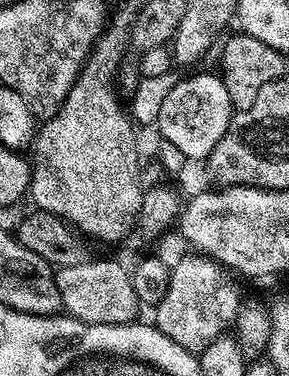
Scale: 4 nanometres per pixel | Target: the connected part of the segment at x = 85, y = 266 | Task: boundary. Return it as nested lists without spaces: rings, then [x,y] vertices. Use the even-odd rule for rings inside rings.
[[[96,261],[71,265],[55,270],[55,281],[63,312],[91,325],[127,325],[135,322],[136,309],[141,308],[134,295],[131,272],[116,261]]]

